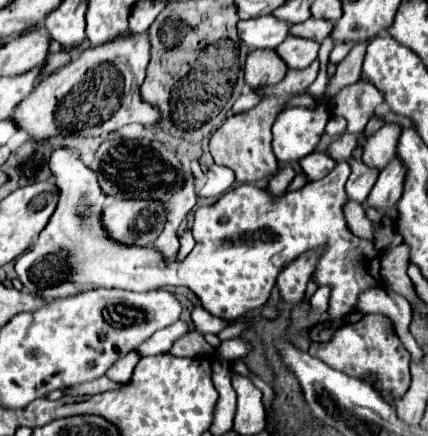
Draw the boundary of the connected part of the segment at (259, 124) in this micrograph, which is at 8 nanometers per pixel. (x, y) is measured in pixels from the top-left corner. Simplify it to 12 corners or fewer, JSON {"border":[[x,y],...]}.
{"border":[[320,61],[252,89],[256,107],[212,135],[214,163],[236,183],[278,171],[272,129],[286,101],[304,95]]}

